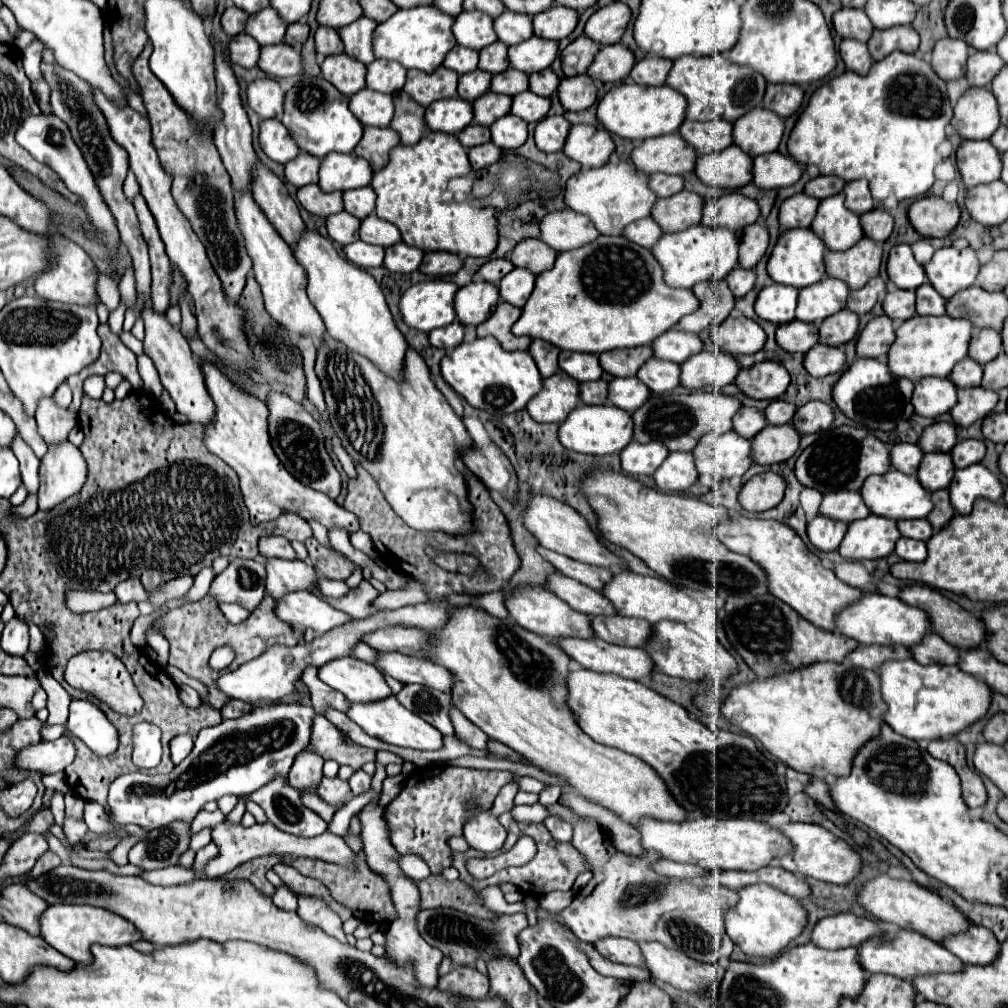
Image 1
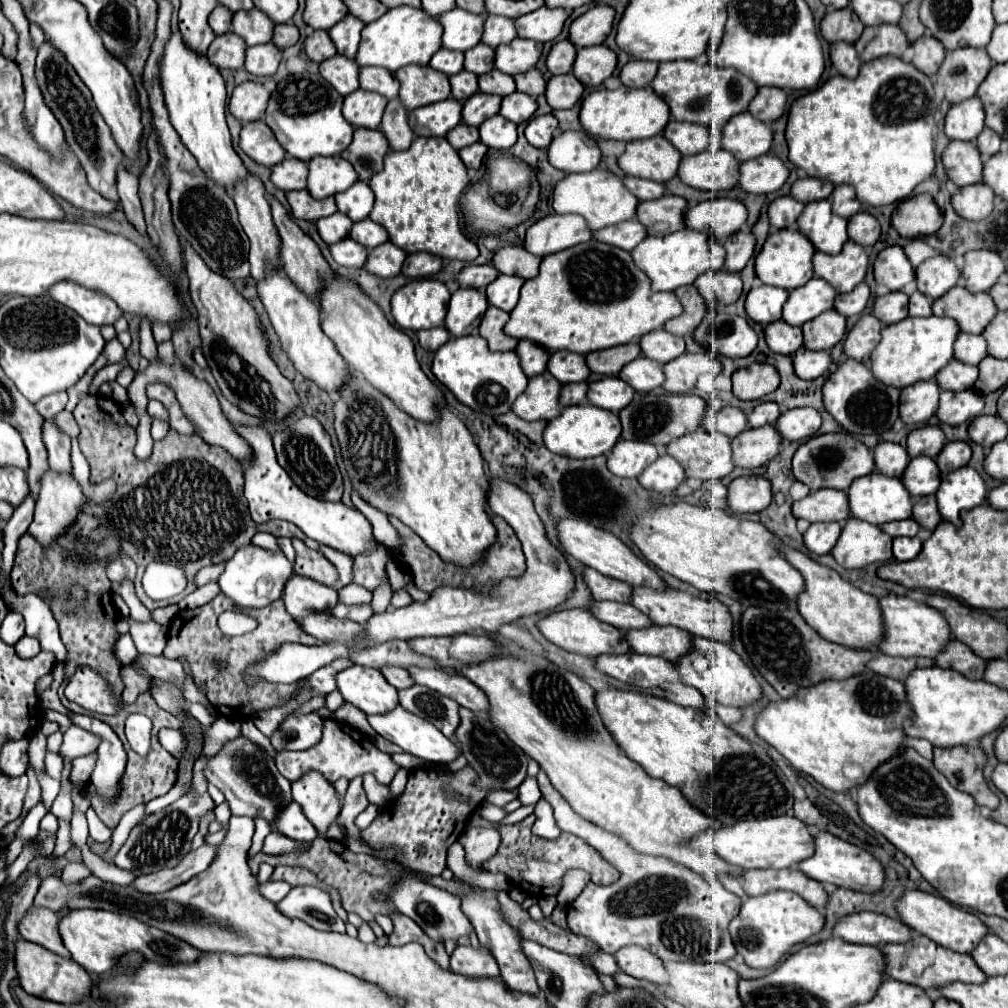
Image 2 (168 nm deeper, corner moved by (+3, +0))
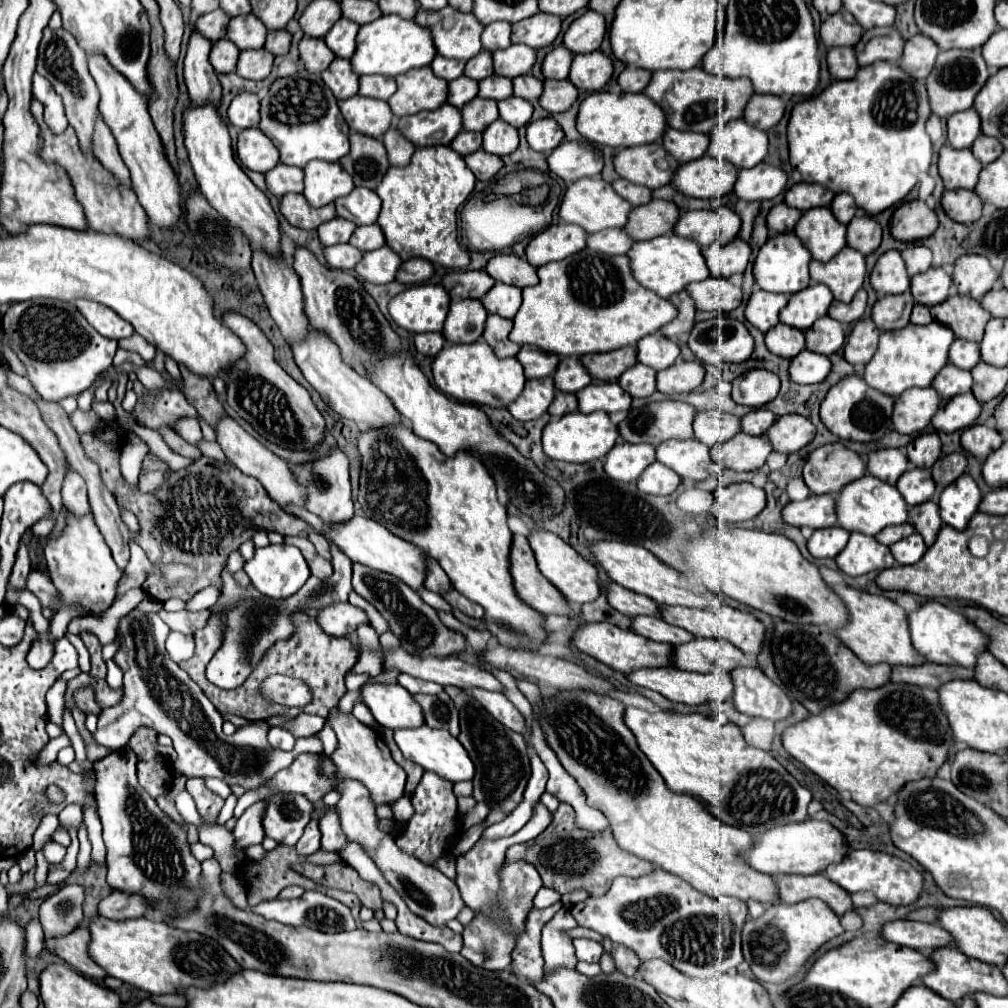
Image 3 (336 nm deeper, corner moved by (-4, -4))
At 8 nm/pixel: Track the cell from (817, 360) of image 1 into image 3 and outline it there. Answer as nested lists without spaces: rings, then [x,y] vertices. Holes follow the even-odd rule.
[[[802,350],[790,362],[790,378],[796,384],[818,384],[828,376],[830,366],[832,364],[826,356],[810,350]]]

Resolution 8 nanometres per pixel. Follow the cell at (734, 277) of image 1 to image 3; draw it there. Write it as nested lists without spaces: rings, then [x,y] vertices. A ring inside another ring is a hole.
[[[710,276],[702,282],[690,284],[686,290],[694,298],[698,310],[730,312],[742,302],[742,286],[732,284],[728,278]]]

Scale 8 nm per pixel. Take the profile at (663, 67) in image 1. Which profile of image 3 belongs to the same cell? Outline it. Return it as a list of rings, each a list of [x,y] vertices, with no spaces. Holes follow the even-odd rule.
[[[628,66],[620,76],[618,76],[618,84],[622,86],[624,92],[642,92],[646,88],[646,84],[650,82],[652,72],[642,70],[642,68],[634,68]]]

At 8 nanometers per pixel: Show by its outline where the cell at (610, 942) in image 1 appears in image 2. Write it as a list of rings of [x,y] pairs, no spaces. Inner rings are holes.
[[[639,946],[621,948],[615,954],[615,960],[617,960],[619,968],[633,978],[647,980],[647,982],[657,984],[657,986],[663,986],[669,982],[669,976],[667,976],[663,962],[655,954],[647,952],[645,948],[639,948]]]

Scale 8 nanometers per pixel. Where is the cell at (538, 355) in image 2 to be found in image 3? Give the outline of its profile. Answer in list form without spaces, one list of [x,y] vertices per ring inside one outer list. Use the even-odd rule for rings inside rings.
[[[522,346],[522,350],[516,356],[524,368],[526,378],[544,378],[552,376],[558,366],[558,356],[550,352],[542,352],[532,346]]]

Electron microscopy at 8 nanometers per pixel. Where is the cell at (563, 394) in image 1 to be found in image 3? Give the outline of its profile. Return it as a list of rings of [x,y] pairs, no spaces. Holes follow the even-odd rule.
[[[542,378],[542,380],[528,380],[524,386],[524,392],[514,400],[508,410],[514,418],[526,422],[526,420],[536,420],[542,414],[548,412],[550,404],[554,402],[554,380],[552,378]]]

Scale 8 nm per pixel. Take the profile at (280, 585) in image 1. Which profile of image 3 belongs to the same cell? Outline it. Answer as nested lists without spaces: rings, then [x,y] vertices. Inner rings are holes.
[[[342,602],[342,604],[330,604],[326,608],[320,608],[316,614],[316,622],[326,634],[340,638],[340,636],[352,634],[356,626],[368,622],[368,618],[360,608],[354,608],[348,602]]]

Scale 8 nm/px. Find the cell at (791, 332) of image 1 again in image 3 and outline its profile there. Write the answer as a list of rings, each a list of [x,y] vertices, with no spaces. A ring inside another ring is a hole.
[[[778,324],[766,332],[766,346],[776,356],[794,358],[804,350],[804,332],[786,324]]]

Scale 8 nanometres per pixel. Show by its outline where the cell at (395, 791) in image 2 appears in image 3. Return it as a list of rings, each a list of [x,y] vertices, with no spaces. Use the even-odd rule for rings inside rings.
[[[404,794],[402,798],[394,800],[394,802],[392,802],[392,812],[394,812],[394,816],[400,818],[402,822],[408,820],[408,816],[414,812],[414,810],[412,810],[412,804],[410,804],[410,796]]]

